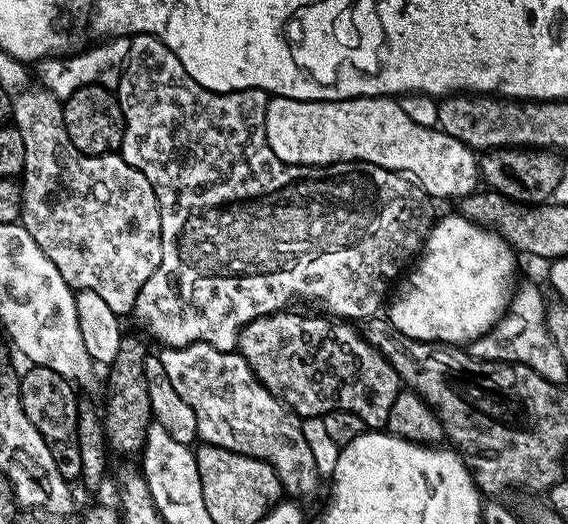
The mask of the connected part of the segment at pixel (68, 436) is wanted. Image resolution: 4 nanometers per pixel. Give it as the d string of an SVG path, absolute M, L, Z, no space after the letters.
M34 365L26 368L19 380L19 396L25 405L25 413L29 421L45 437L57 465L61 469L64 479L74 480L75 475L80 474L81 453L79 452L79 405L80 400L75 399L76 388L61 373L53 373L53 369L36 367Z

